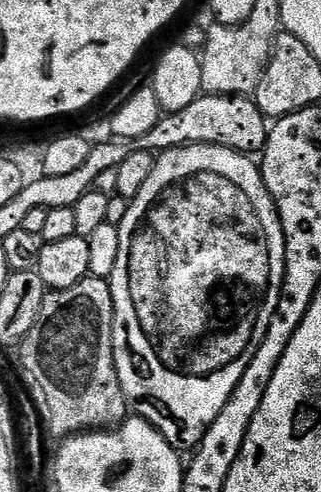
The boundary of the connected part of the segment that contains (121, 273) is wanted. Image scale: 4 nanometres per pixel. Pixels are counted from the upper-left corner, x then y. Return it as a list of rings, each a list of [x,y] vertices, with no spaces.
[[[188,145],[186,147],[178,147],[172,151],[164,151],[156,158],[153,173],[149,173],[149,181],[145,181],[145,185],[141,185],[141,193],[137,193],[137,197],[130,200],[126,204],[127,211],[131,215],[127,215],[123,220],[118,220],[119,228],[119,244],[117,245],[117,253],[115,254],[115,263],[109,269],[109,282],[112,288],[120,289],[123,287],[123,295],[121,291],[121,299],[127,303],[131,303],[131,331],[127,331],[118,336],[115,344],[115,368],[119,374],[119,384],[126,397],[130,410],[134,412],[138,418],[143,419],[146,423],[157,428],[171,446],[176,443],[192,443],[197,448],[203,440],[204,432],[210,429],[211,423],[225,409],[226,403],[229,401],[234,390],[237,389],[238,382],[241,381],[242,373],[246,369],[251,358],[257,353],[258,347],[265,341],[266,331],[269,329],[270,321],[275,316],[275,310],[279,304],[279,294],[283,292],[283,275],[285,274],[285,265],[287,262],[283,260],[285,257],[285,237],[283,236],[283,226],[279,220],[279,211],[275,207],[275,202],[271,200],[271,194],[267,191],[267,186],[263,183],[263,172],[258,166],[251,164],[252,160],[246,155],[241,155],[237,151],[231,151],[228,147],[200,147],[198,145]]]

